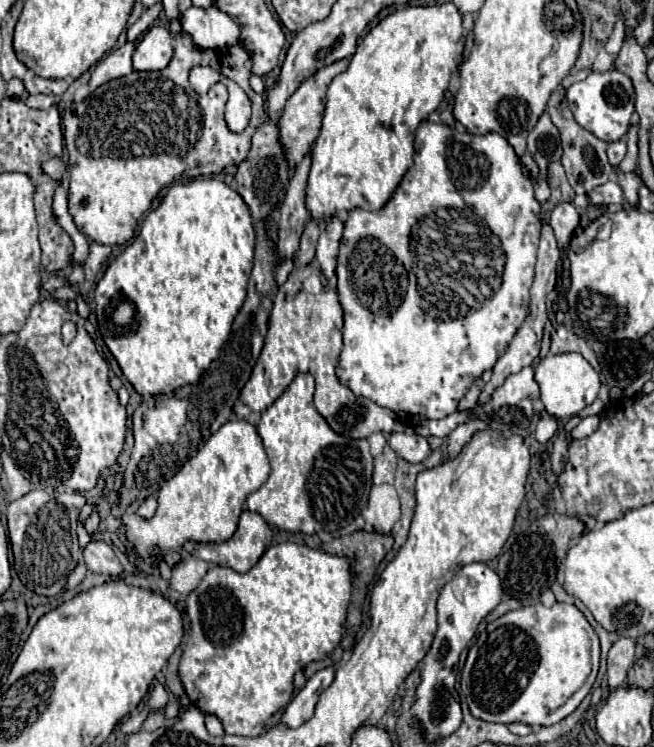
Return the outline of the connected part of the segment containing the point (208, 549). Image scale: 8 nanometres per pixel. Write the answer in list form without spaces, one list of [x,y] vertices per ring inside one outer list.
[[[243,511],[239,517],[239,525],[237,531],[233,533],[231,539],[221,541],[221,543],[197,543],[197,541],[187,541],[183,545],[183,551],[191,553],[197,559],[203,559],[207,563],[215,563],[215,565],[223,565],[223,567],[231,567],[237,573],[245,573],[249,571],[249,567],[253,567],[257,563],[257,559],[263,555],[263,551],[267,549],[267,545],[271,543],[271,529],[269,525],[261,519],[261,515],[253,513],[253,511]]]

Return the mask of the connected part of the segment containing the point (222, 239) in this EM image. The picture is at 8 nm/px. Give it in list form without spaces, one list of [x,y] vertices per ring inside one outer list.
[[[217,177],[173,185],[161,205],[145,217],[139,237],[107,267],[95,287],[95,315],[101,337],[117,359],[125,379],[139,395],[163,395],[197,383],[211,361],[219,357],[221,347],[229,339],[233,319],[245,301],[253,249],[255,231],[249,209]]]

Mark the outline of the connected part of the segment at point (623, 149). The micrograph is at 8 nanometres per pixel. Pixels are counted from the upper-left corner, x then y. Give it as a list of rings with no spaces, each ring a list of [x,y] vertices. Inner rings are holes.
[[[625,137],[607,145],[607,157],[609,157],[609,163],[611,163],[613,167],[617,167],[617,165],[623,161],[625,153],[627,153],[627,143],[625,143]]]

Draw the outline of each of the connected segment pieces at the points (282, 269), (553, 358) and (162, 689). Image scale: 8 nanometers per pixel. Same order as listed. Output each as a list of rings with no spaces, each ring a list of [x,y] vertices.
[[[282,260],[278,265],[279,266],[277,266],[275,269],[275,285],[277,285],[276,289],[285,283],[289,274],[294,268],[294,263],[292,260]]]
[[[561,353],[561,355],[547,355],[535,369],[535,381],[541,389],[541,401],[545,411],[557,419],[569,419],[577,415],[581,409],[591,405],[597,399],[601,381],[599,373],[585,361],[579,353]]]
[[[157,684],[149,695],[147,705],[150,710],[162,710],[169,699],[169,693],[166,687],[162,684]]]

